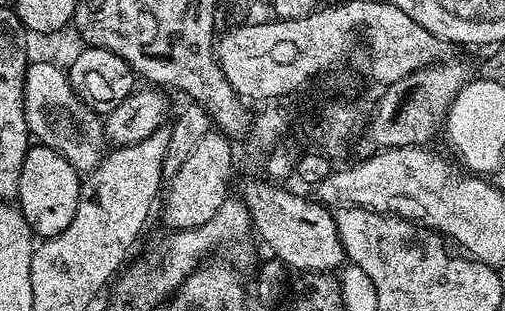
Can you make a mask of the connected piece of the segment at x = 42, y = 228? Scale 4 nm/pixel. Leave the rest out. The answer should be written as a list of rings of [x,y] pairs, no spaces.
[[[42,145],[28,146],[21,165],[17,206],[36,236],[52,239],[57,233],[69,229],[69,221],[73,221],[73,213],[77,213],[80,186],[80,172],[69,165],[61,153]]]

